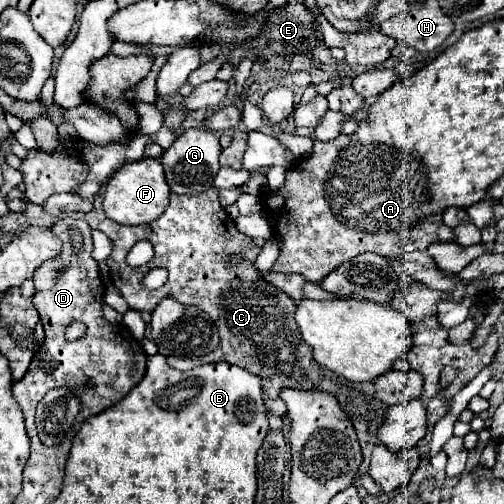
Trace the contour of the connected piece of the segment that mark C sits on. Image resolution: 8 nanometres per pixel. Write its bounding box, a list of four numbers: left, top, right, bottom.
[98,188,322,418]

